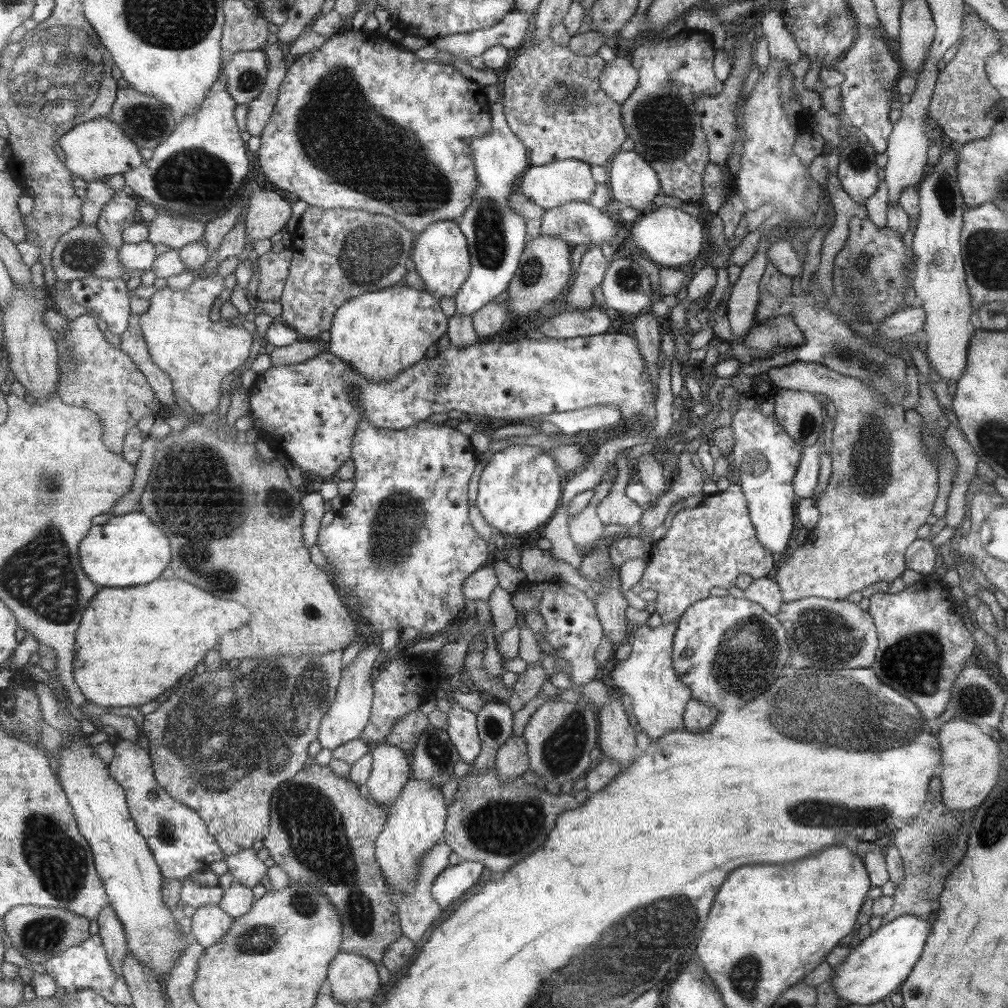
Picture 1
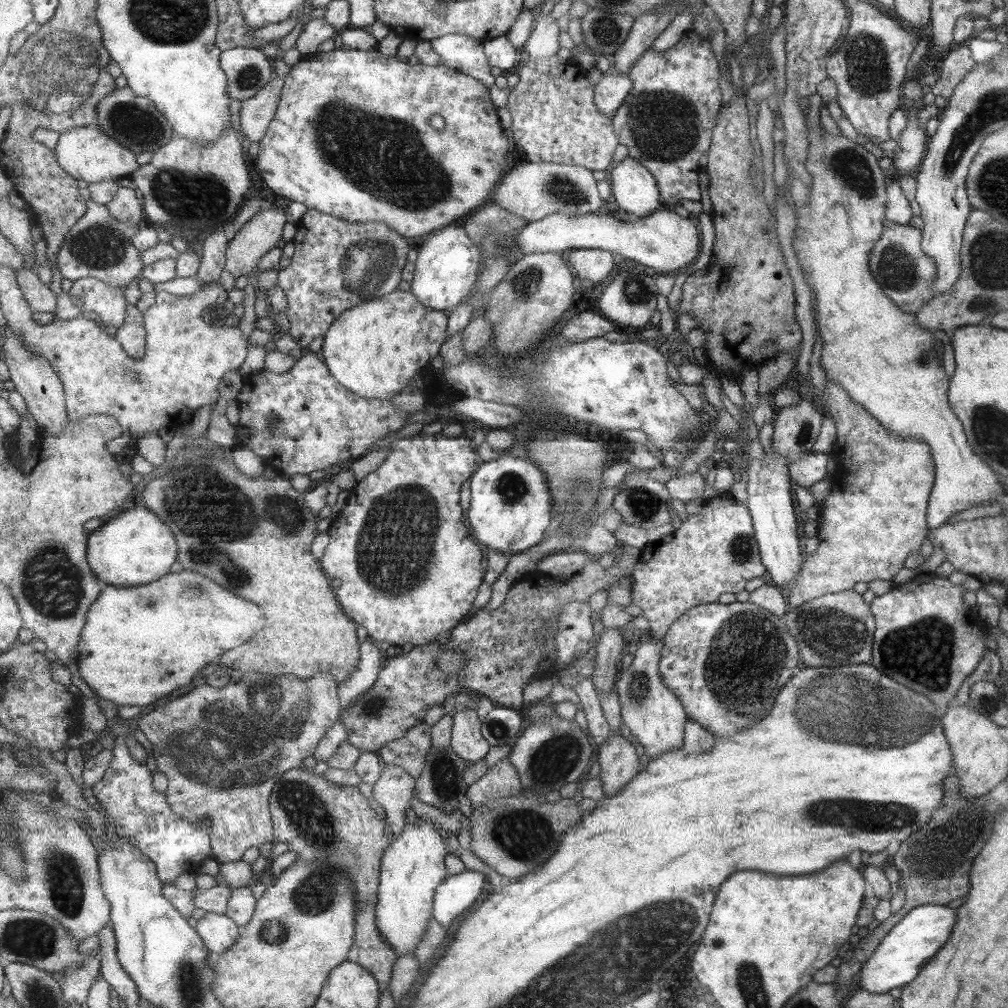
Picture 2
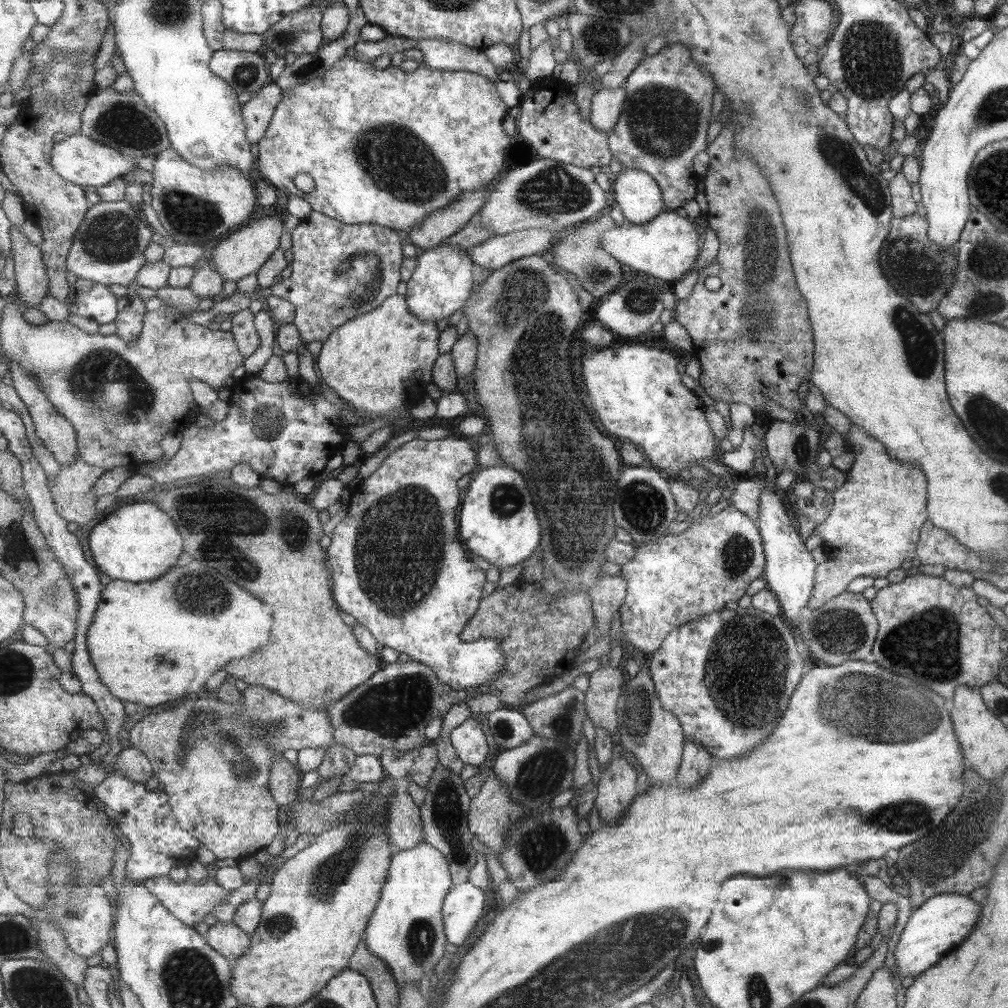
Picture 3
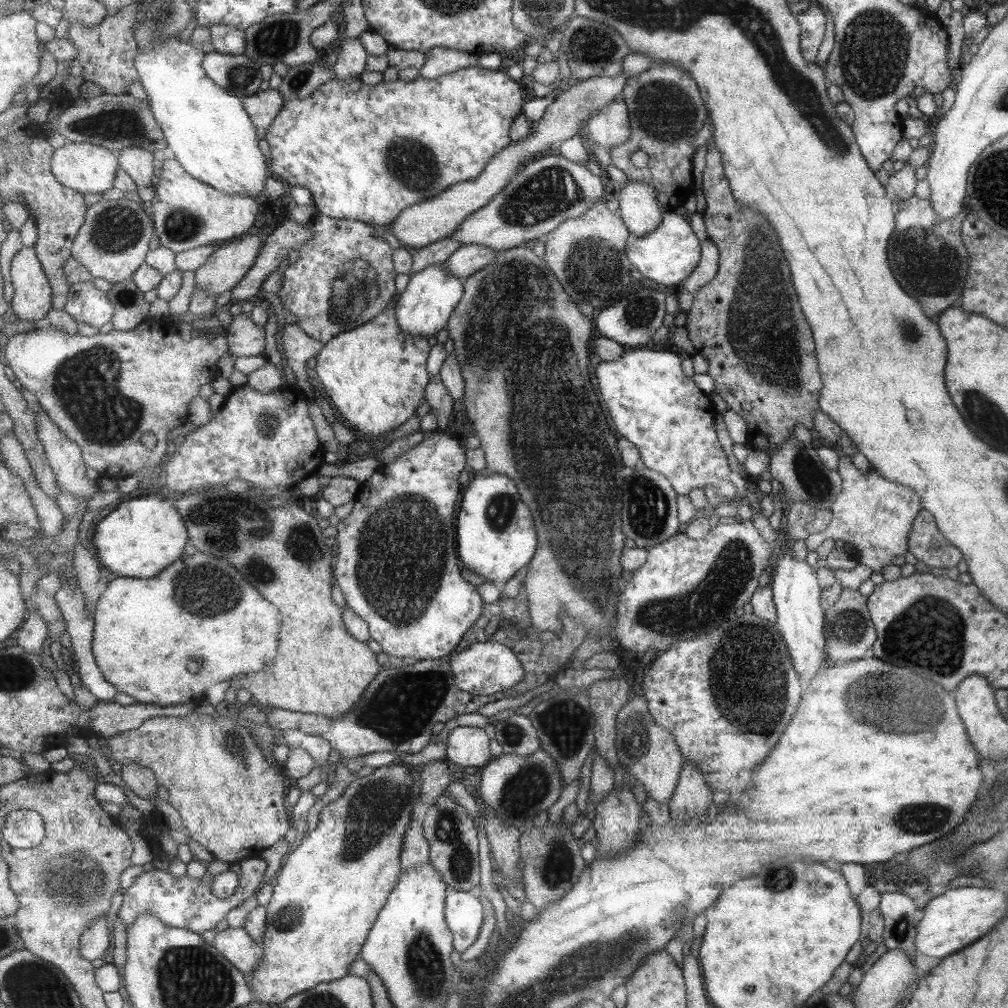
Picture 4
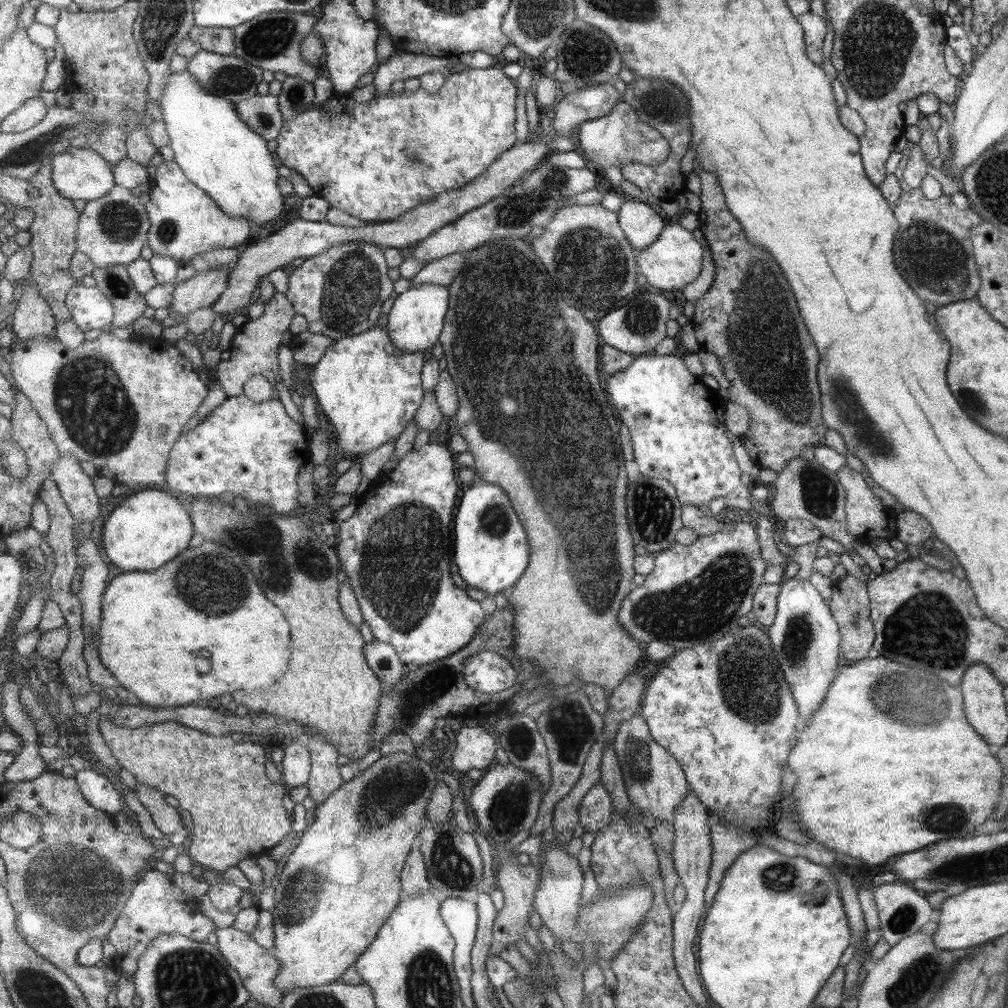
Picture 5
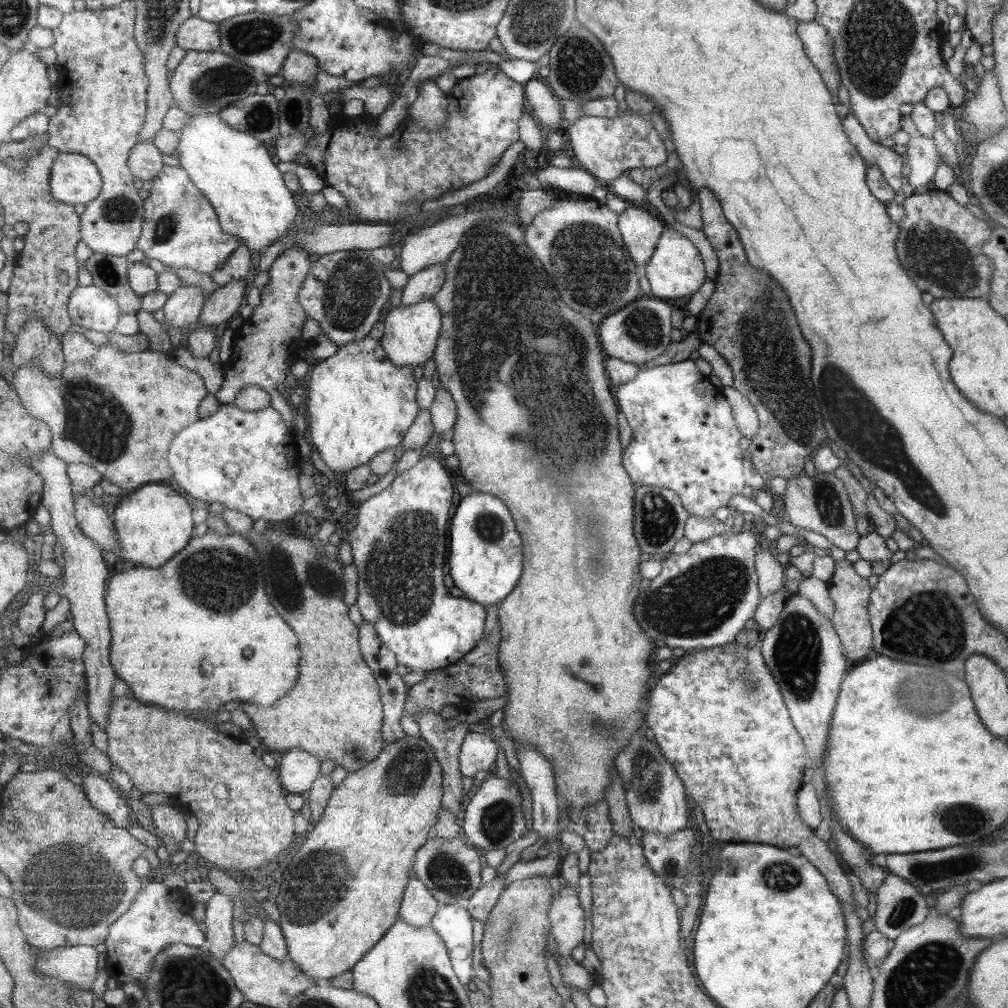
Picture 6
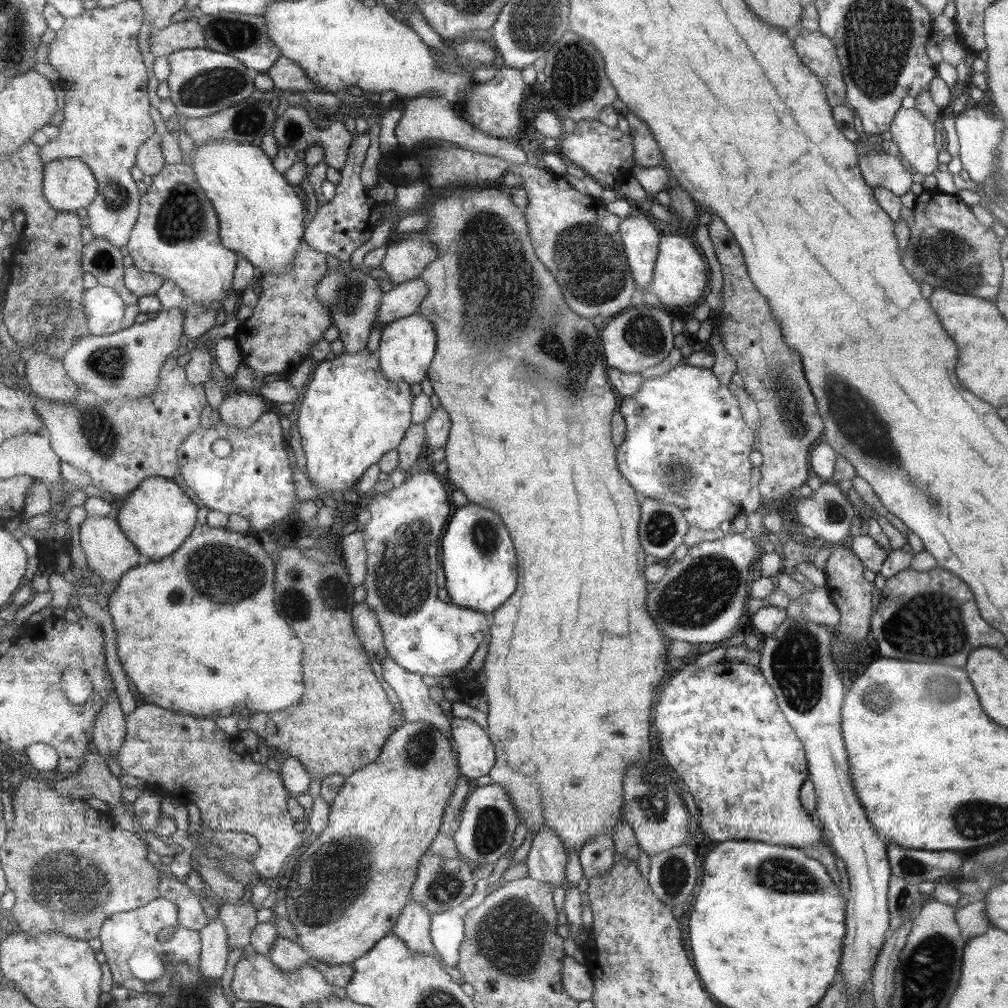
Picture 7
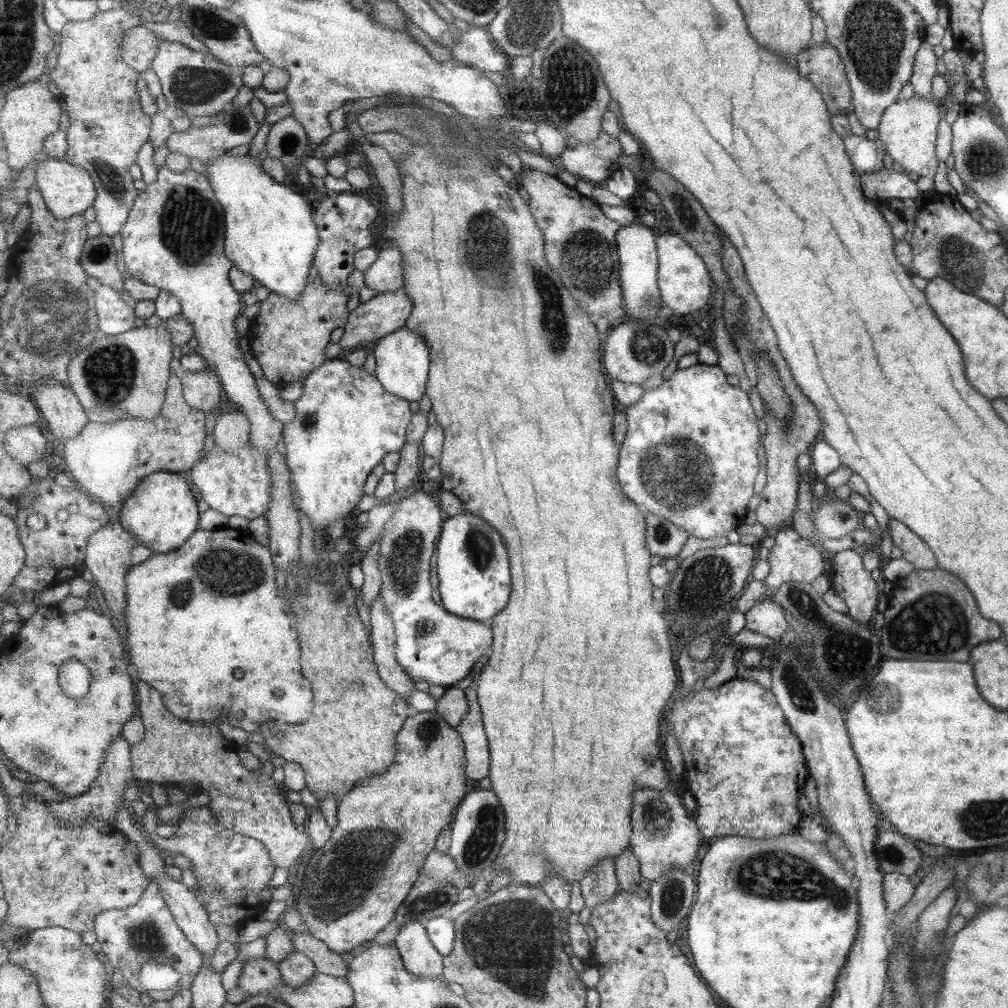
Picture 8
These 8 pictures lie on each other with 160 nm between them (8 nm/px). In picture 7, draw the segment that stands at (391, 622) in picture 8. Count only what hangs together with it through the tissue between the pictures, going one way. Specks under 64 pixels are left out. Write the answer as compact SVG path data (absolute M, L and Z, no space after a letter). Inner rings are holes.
M387 652L381 662L384 680L392 687L400 700L402 714L406 722L415 723L425 721L437 729L441 729L443 736L447 736L457 749L453 738L452 721L447 718L446 712L429 696L430 686L423 682L423 675L409 672L403 668Z

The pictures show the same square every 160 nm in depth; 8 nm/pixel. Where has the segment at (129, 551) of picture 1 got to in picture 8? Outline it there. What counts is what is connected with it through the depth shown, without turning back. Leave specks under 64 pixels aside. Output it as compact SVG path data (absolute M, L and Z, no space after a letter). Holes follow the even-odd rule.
M156 472L147 476L123 503L119 522L141 544L157 553L168 553L184 546L200 529L200 514L197 498L193 496L184 474Z

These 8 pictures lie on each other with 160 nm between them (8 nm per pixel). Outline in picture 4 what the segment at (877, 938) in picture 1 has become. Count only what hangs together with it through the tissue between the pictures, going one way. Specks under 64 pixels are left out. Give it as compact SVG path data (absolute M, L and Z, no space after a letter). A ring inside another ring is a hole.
M958 887L933 897L923 911L924 915L916 926L916 950L931 958L943 958L985 936L1007 914L1007 896L993 888Z

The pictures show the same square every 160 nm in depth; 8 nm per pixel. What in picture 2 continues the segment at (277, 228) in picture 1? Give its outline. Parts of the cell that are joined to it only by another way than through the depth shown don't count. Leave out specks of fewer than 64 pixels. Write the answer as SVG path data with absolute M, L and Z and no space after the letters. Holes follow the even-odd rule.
M269 206L234 236L227 252L226 270L235 280L257 270L259 261L278 248L287 222L287 210Z

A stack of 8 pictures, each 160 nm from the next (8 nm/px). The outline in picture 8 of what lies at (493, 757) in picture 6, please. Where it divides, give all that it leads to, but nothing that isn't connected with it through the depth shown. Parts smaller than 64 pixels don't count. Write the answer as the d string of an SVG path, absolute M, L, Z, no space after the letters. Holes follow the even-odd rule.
M474 684L466 689L470 700L470 711L461 726L457 728L457 732L465 742L467 776L478 781L490 776L492 757L488 734L484 726L484 712L476 688Z

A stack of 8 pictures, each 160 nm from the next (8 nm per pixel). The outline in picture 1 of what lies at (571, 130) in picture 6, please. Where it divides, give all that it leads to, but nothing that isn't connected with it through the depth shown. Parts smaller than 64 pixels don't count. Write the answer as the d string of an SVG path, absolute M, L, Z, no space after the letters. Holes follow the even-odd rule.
M615 57L604 65L599 76L600 88L617 104L621 104L635 90L638 80L637 71L629 66L627 59Z

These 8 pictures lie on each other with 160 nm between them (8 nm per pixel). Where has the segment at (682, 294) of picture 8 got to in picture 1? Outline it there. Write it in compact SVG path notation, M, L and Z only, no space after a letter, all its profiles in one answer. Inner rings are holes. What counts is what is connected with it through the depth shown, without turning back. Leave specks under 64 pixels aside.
M570 202L546 213L541 219L540 236L562 238L567 245L603 245L616 234L615 214L599 210L588 202ZM659 207L640 216L643 218L636 218L628 233L635 247L645 254L645 259L653 261L656 266L675 269L675 266L691 262L701 254L703 226L691 215L673 207Z

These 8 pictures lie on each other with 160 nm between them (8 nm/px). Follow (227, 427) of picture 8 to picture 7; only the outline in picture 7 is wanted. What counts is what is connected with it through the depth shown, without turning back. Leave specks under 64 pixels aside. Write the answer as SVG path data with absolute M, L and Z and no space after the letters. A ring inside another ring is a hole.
M236 392L226 396L218 407L218 414L220 421L233 424L240 430L247 430L261 418L263 413L272 408L273 403L261 394Z

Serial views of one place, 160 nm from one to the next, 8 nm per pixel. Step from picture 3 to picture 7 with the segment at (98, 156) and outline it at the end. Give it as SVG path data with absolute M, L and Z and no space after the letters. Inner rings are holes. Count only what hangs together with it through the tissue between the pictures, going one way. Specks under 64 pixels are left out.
M54 160L44 169L44 193L53 208L59 212L75 212L94 203L99 183L84 160Z

